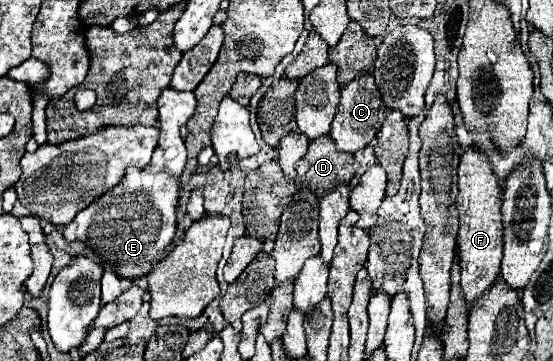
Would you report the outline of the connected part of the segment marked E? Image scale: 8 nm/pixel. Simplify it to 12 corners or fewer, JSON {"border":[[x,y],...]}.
{"border":[[193,92],[159,96],[159,144],[63,226],[121,278],[177,228]]}

